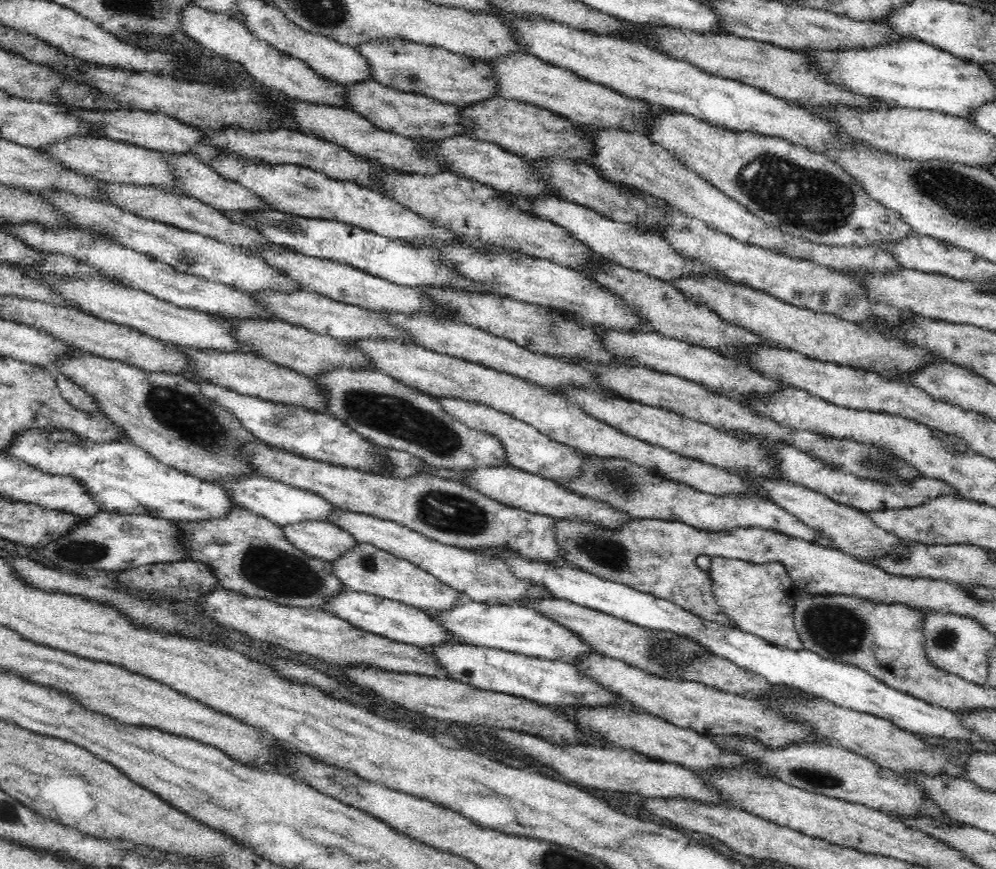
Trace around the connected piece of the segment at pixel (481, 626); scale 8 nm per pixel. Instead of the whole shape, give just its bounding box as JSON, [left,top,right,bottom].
[425,598,593,663]

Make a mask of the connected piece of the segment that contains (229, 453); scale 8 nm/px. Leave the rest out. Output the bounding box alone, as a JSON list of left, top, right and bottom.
[52,347,257,481]

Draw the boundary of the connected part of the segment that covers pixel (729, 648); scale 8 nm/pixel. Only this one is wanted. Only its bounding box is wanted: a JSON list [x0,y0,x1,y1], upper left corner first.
[460,545,980,740]

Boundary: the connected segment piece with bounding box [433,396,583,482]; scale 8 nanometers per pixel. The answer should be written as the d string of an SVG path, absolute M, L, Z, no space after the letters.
M433 396L433 399L438 401L439 406L448 413L448 416L459 420L468 428L495 436L503 446L507 464L512 465L514 468L538 474L555 482L556 479L565 479L577 475L577 470L583 464L583 460L579 456L580 451L574 451L573 448L565 444L550 440L548 436L538 432L528 423L523 423L505 412L500 412L485 404L454 397Z

